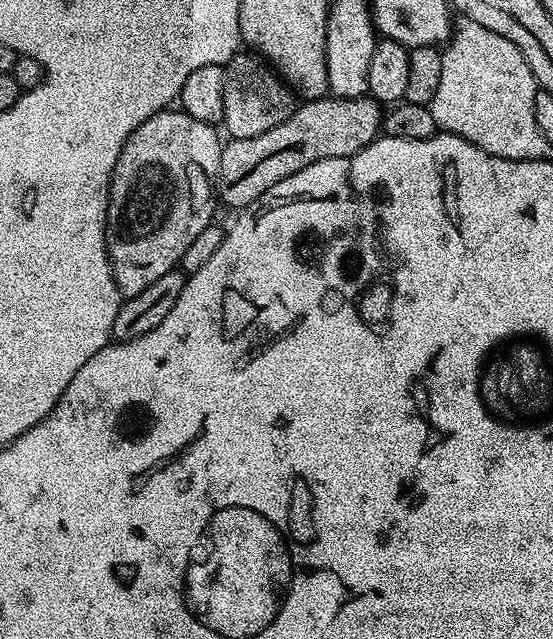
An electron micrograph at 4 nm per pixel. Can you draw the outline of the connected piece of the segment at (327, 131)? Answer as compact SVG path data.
M326 95L318 101L305 101L294 108L293 113L279 123L279 127L271 127L271 131L263 131L263 135L255 135L251 139L234 137L224 142L221 150L221 162L217 172L216 196L232 211L240 211L256 206L257 200L275 183L293 177L295 171L303 171L303 167L311 167L311 163L319 163L323 159L339 159L353 157L363 147L376 141L383 129L383 106L372 97L334 97Z

